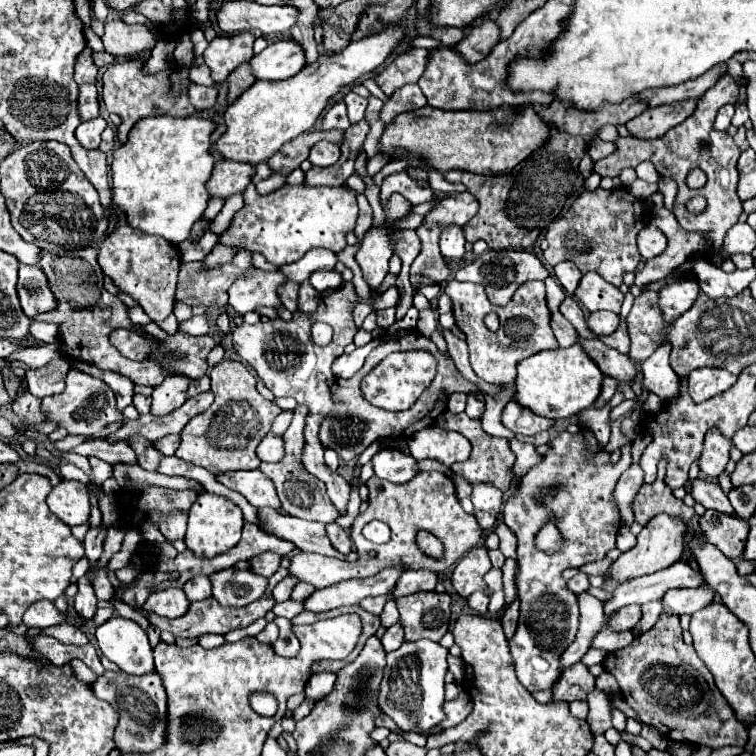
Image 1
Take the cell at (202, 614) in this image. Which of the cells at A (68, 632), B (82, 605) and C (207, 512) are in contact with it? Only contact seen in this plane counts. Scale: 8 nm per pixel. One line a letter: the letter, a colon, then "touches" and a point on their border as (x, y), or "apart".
A: apart
B: apart
C: apart

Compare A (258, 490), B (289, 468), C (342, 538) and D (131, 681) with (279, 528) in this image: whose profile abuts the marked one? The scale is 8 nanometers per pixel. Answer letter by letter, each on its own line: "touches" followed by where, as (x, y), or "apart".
A: touches (270, 507)
B: touches (302, 518)
C: touches (332, 543)
D: apart

